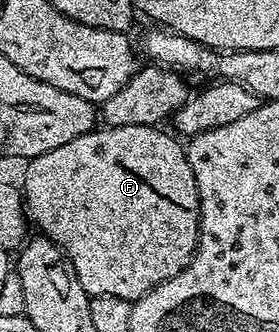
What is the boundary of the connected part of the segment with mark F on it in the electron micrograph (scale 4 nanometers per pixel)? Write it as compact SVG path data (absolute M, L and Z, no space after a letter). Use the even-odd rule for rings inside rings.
M123 125L122 127L102 126L75 137L75 141L67 141L67 145L59 145L59 149L51 149L39 157L28 160L25 167L25 187L23 186L23 202L27 208L30 220L37 222L37 227L42 236L50 239L60 247L62 253L68 257L69 263L75 269L75 277L79 277L79 285L92 297L106 295L107 297L123 297L130 301L142 299L147 292L155 289L163 281L175 277L191 261L197 248L197 235L201 210L199 209L199 189L195 185L195 173L191 173L189 156L186 148L176 143L168 130L160 126L148 127L147 125Z

